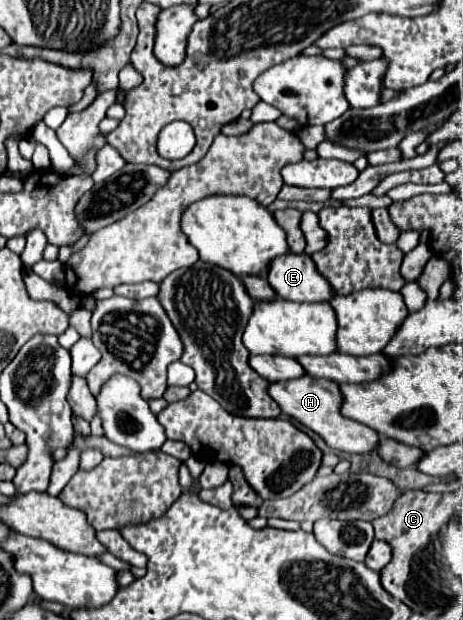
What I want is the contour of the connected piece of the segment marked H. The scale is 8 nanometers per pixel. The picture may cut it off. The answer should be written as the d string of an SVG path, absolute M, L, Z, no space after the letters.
M309 375L301 379L293 379L293 381L277 381L269 385L269 395L279 403L285 415L297 419L299 423L303 423L305 427L321 435L331 449L337 449L343 453L373 453L375 445L379 443L379 435L375 433L375 429L369 429L367 425L361 425L359 421L353 421L341 415L343 397L341 397L339 385L333 381L313 379Z

